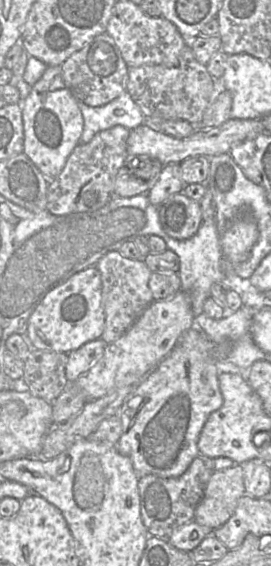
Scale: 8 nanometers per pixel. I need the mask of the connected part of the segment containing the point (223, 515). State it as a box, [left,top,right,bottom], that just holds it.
[193,464,244,530]

